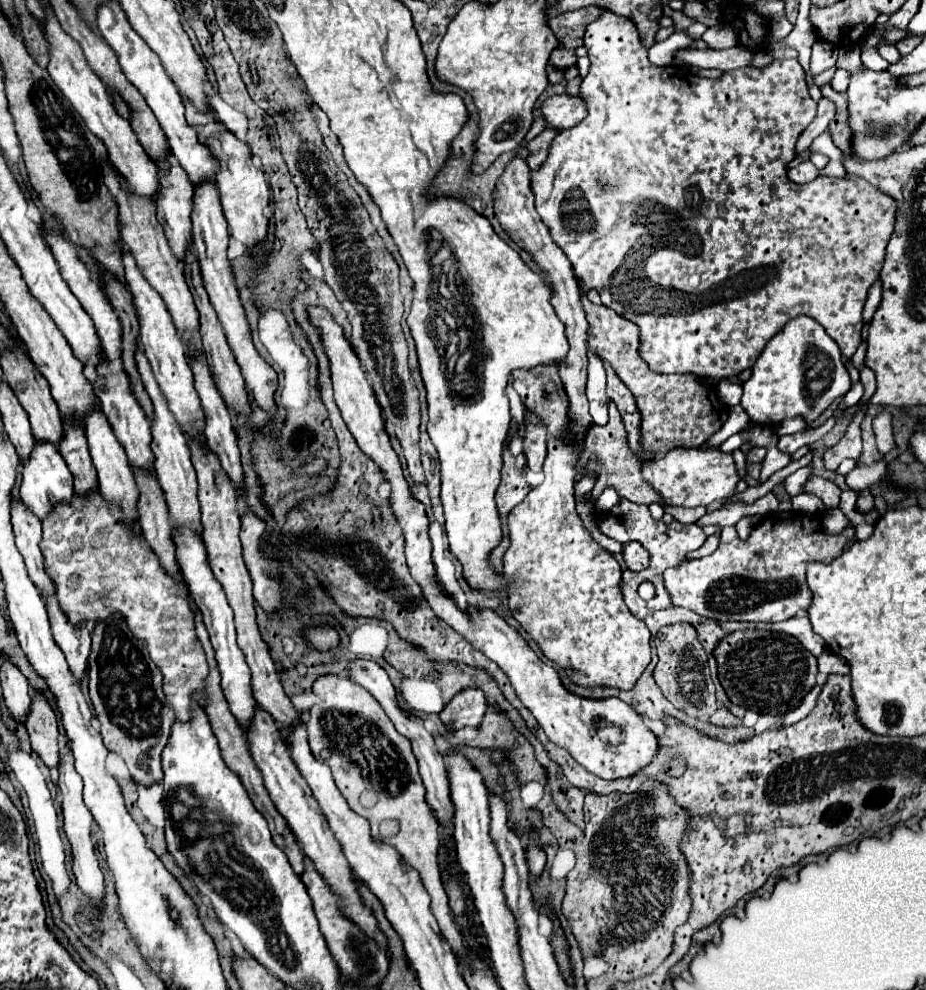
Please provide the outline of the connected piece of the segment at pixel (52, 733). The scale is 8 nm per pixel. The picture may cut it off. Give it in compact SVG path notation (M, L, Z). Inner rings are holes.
M40 691L30 693L30 713L26 717L26 729L30 735L32 749L40 755L40 759L56 769L60 761L60 745L58 745L58 721L52 705Z

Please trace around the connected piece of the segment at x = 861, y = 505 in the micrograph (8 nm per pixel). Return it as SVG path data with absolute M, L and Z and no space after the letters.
M866 490L858 495L856 509L859 513L868 513L875 508L874 496L869 490Z

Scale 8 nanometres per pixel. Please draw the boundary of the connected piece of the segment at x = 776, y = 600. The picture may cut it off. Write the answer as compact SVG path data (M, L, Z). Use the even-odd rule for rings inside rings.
M776 513L766 515L748 535L748 539L740 539L734 527L724 527L720 535L718 549L702 559L692 559L682 563L680 567L672 567L664 573L664 585L672 595L672 603L692 609L694 613L714 619L714 621L762 621L776 623L794 617L800 609L806 611L812 593L806 585L806 565L810 561L832 561L836 559L844 547L854 541L856 527L850 523L842 533L830 535L822 527L822 519L818 515L792 513L788 519L780 519Z

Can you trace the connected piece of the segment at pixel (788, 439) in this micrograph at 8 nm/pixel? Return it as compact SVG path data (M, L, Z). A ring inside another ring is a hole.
M833 416L822 426L812 431L798 432L794 433L794 435L782 435L780 441L778 441L778 449L784 451L784 453L790 453L790 455L792 455L792 453L798 451L802 445L810 445L810 443L818 441L820 437L824 437L826 433L831 431L838 419L839 418Z

